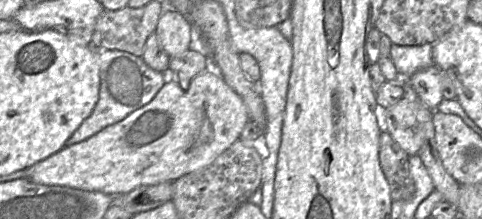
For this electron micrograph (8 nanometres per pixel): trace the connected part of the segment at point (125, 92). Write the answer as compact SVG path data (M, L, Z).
M93 48L98 52L100 66L99 99L91 115L72 134L66 146L84 141L105 127L123 120L133 111L152 101L165 84L164 74L150 68L142 57L124 51Z

